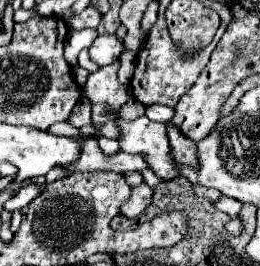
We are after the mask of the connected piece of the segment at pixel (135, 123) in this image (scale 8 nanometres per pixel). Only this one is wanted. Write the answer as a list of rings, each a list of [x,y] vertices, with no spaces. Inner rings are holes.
[[[109,110],[105,116],[117,124],[119,128],[117,140],[123,152],[145,154],[151,170],[163,180],[179,176],[179,172],[173,168],[175,160],[171,156],[165,124],[153,122],[147,116],[139,116],[137,120],[123,120],[121,114],[115,110]]]

